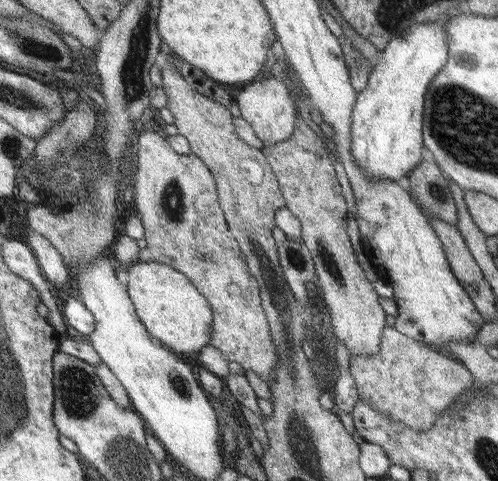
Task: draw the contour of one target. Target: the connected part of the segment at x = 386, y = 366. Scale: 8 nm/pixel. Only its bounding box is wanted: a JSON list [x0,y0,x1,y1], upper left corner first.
[348,327,474,433]

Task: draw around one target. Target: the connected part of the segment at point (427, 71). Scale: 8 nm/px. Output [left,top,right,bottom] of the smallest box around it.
[352,15,452,181]

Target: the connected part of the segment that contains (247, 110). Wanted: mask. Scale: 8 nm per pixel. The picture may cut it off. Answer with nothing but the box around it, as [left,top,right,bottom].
[235,77,298,146]

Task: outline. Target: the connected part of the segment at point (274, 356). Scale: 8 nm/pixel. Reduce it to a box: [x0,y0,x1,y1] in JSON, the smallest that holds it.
[130,127,278,384]

